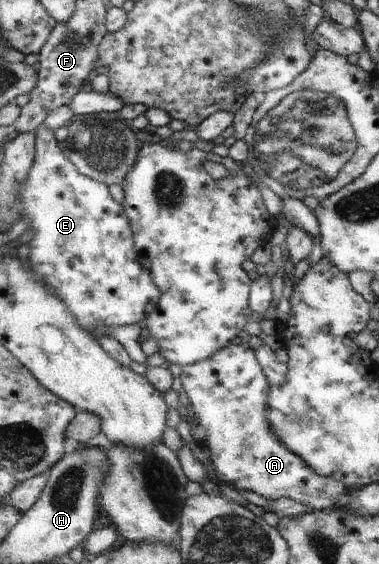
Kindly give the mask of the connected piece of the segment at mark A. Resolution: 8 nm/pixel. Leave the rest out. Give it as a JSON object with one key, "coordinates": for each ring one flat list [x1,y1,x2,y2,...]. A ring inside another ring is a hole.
{"coordinates":[[244,341,240,345,230,343,209,358,184,366,180,380,194,408,196,422,208,430,205,448,219,482,225,482,237,491,255,492,267,501,289,497,315,511,337,507,341,496,351,493,341,481,318,475,276,435,268,419,270,379,263,372,254,350]]}

